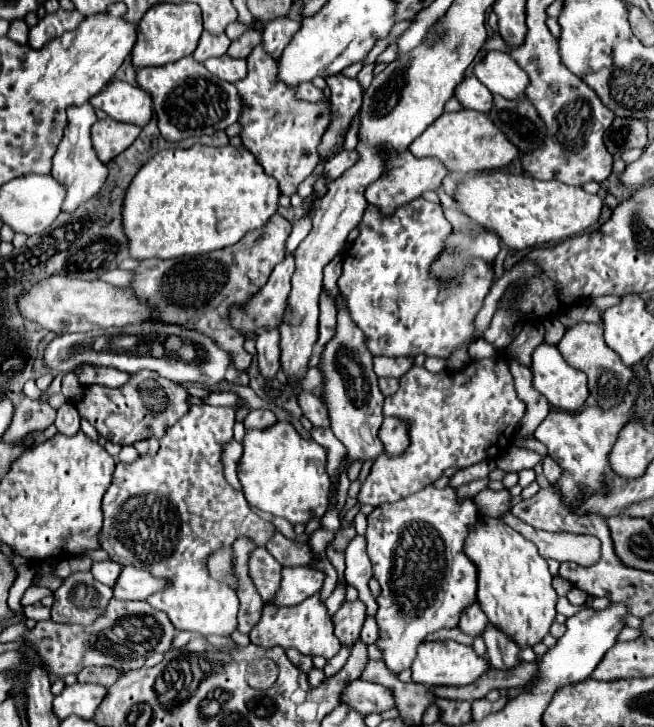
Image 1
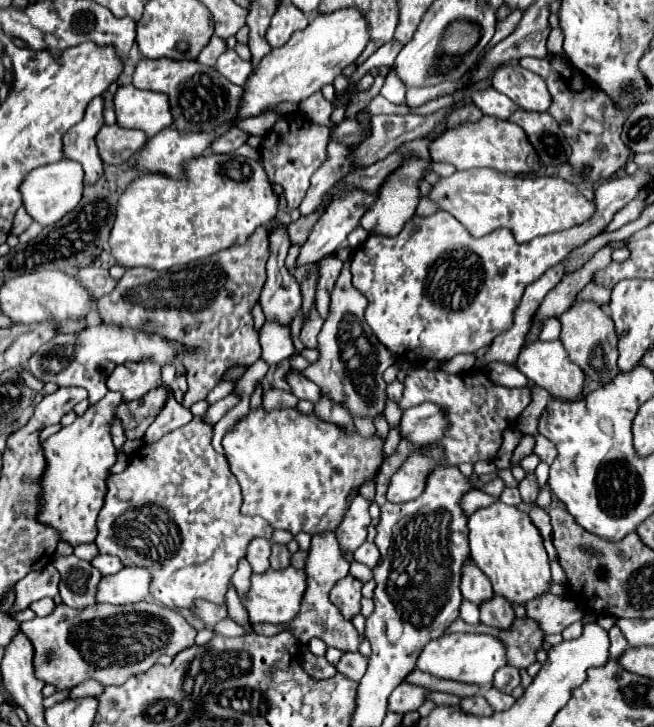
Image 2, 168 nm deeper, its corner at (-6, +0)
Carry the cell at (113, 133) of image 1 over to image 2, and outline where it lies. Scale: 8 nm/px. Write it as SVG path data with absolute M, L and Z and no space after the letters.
M118 124L102 126L96 134L96 144L106 164L124 164L132 154L136 154L144 146L146 140L148 138L144 132L128 130Z

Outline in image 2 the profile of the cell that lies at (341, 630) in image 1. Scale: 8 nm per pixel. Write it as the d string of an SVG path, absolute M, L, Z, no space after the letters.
M346 576L344 580L340 580L332 592L330 592L330 600L332 604L340 610L340 614L346 620L352 620L354 616L358 616L361 611L362 600L362 582L358 582L352 576Z

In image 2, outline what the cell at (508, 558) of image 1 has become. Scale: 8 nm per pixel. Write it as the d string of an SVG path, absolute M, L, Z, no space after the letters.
M500 500L496 504L476 510L470 520L470 558L488 576L494 594L504 596L510 604L530 602L550 592L550 560L542 544L542 536L536 526L532 526L526 512L516 510L516 506L506 506Z

